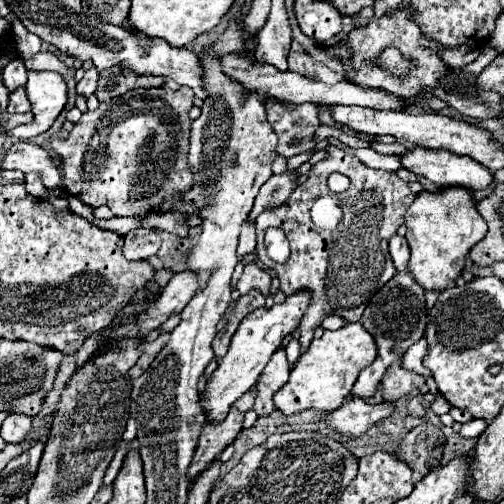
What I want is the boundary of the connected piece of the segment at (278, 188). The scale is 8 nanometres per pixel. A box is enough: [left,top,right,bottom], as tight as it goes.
[248,172,298,222]

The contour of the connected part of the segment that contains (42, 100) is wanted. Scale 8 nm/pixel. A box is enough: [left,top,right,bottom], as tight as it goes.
[8,72,66,140]

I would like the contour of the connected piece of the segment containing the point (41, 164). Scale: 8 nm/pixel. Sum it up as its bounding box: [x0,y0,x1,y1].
[2,142,60,188]

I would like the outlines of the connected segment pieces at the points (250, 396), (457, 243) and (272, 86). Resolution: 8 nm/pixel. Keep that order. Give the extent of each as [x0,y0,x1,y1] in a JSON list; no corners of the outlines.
[[188,390,256,482],[406,188,486,290],[220,52,404,110]]

